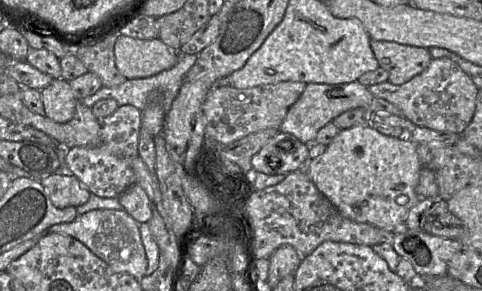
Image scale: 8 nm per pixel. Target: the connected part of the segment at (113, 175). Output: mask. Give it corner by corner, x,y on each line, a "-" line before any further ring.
122,105
101,122
101,144
97,147
71,147
64,154
65,170
79,179
79,181
93,195
105,198
115,198
122,195
135,184
132,169
132,159
138,156
138,141
141,129
142,112
132,105

